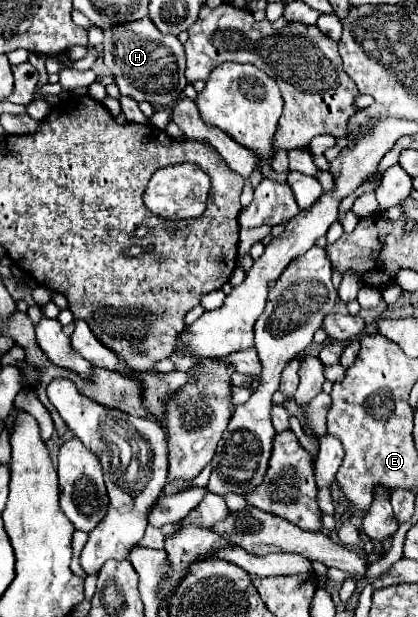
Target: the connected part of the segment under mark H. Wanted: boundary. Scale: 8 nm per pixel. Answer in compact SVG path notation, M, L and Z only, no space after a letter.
M148 17L138 19L134 23L122 23L118 27L112 27L110 31L102 31L102 33L104 33L104 43L102 43L104 65L114 75L114 81L122 95L128 95L136 101L148 101L156 107L172 107L182 97L182 91L188 85L188 79L184 75L184 71L186 71L184 45L178 41L176 35L162 35L162 31L158 31L158 27L154 27L154 23L150 23Z

